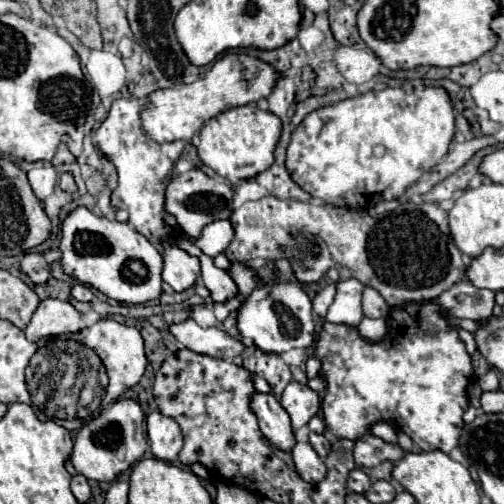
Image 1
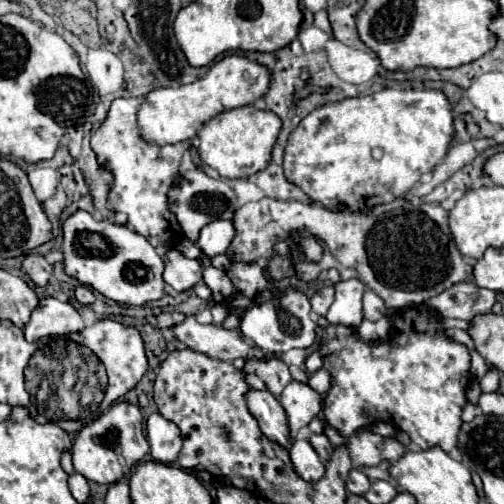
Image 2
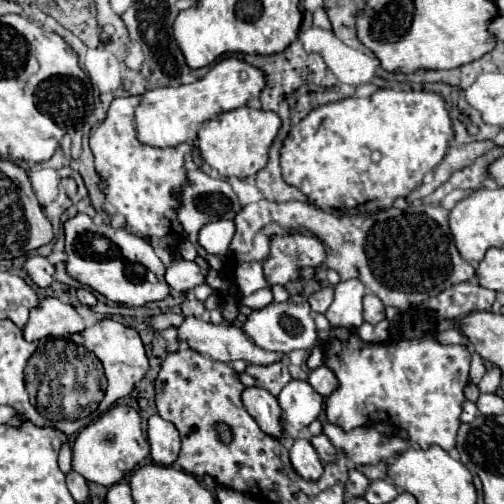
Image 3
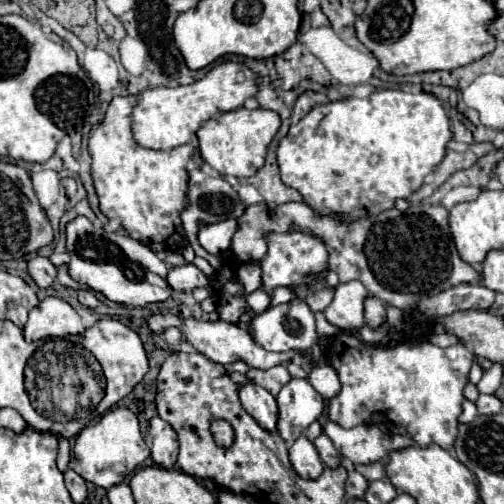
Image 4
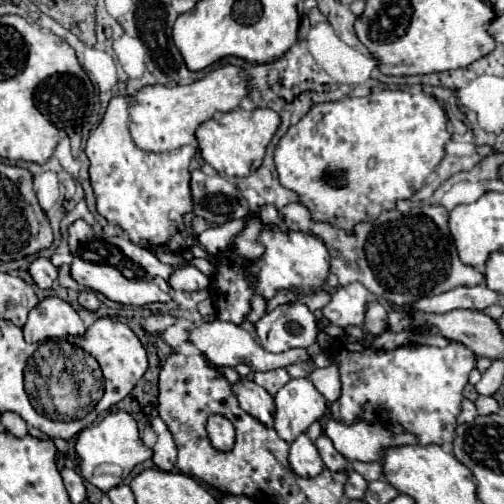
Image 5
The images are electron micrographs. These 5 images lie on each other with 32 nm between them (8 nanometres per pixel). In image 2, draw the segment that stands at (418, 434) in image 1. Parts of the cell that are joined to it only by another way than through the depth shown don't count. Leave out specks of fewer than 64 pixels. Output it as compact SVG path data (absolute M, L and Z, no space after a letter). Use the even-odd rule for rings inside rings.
M406 308L392 318L392 338L384 342L364 342L354 328L328 326L326 338L320 344L324 368L332 374L332 388L324 400L326 422L340 434L350 436L356 430L370 428L374 422L390 422L398 430L404 430L414 444L422 450L440 446L450 452L458 442L458 430L462 426L460 414L466 404L466 386L470 382L470 352L466 346L444 338L442 326L428 308Z

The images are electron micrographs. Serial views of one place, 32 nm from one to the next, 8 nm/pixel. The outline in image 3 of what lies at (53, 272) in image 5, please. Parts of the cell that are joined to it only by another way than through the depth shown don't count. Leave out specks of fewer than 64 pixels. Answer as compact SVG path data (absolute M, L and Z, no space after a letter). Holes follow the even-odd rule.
M30 256L26 260L26 272L40 288L50 286L54 280L54 266L44 256Z

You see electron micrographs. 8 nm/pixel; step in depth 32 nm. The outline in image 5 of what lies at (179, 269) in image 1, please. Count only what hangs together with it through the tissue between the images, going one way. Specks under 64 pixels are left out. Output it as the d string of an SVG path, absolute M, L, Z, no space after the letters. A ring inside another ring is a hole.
M186 264L182 268L178 268L172 276L170 276L170 286L174 290L182 290L182 292L196 292L196 290L206 290L208 288L208 278L192 264Z

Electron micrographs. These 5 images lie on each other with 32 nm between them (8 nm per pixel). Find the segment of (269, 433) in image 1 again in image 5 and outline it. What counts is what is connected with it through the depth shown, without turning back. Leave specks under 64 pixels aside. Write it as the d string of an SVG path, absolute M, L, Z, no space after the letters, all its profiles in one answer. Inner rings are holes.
M244 378L244 380L232 384L232 394L238 398L238 404L244 412L258 418L262 424L272 426L274 400L262 386L258 386L252 380Z

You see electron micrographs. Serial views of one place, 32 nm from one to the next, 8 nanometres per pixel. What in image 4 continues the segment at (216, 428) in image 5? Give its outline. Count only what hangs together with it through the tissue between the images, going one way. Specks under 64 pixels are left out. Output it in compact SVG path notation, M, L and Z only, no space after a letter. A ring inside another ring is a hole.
M218 418L212 420L210 422L210 432L212 432L212 436L214 436L218 446L222 446L222 448L230 448L232 446L234 430L232 430L232 426L226 420L218 420Z

